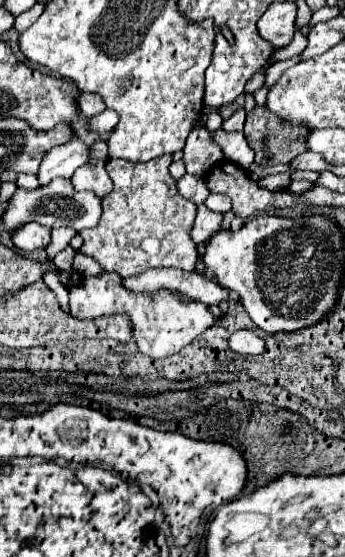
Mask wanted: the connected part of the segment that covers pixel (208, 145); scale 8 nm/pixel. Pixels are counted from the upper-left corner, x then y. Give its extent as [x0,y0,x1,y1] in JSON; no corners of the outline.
[184,127,224,175]

